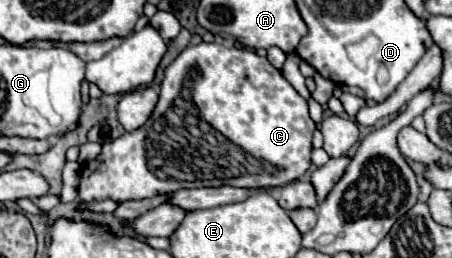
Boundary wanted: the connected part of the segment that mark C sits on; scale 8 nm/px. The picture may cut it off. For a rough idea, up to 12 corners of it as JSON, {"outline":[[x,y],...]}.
{"outline":[[217,43],[165,69],[147,123],[81,165],[79,199],[283,187],[307,101]]}

